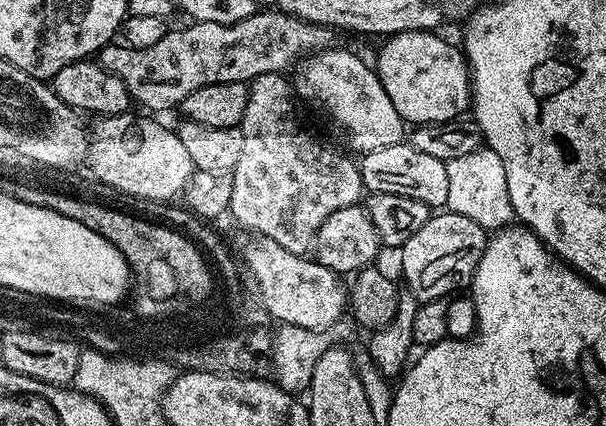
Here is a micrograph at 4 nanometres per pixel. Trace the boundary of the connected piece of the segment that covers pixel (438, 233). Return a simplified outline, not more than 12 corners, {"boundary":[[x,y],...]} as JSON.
{"boundary":[[448,210],[401,245],[419,302],[466,289],[484,228]]}

